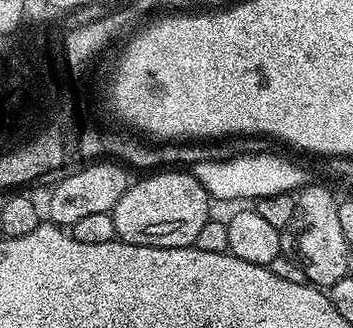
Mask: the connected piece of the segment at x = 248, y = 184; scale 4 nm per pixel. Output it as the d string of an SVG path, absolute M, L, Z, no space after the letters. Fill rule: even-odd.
M272 153L242 155L222 161L213 159L196 162L190 167L190 172L213 200L220 199L222 201L238 201L240 199L255 201L266 195L299 191L307 188L314 181L310 170Z

